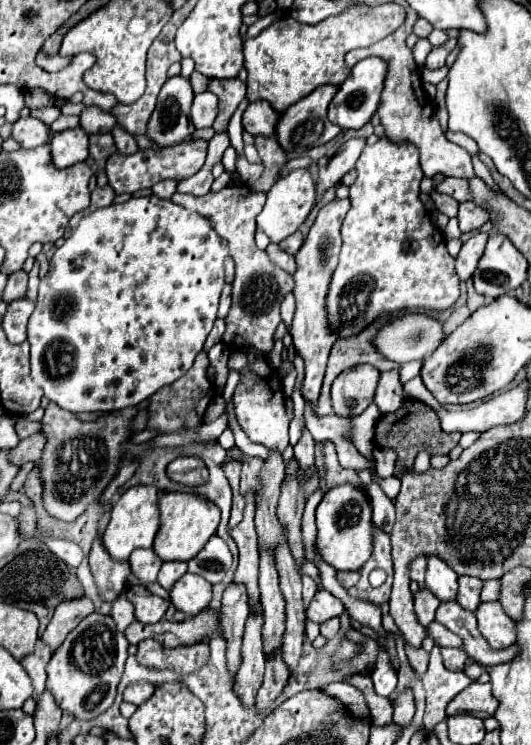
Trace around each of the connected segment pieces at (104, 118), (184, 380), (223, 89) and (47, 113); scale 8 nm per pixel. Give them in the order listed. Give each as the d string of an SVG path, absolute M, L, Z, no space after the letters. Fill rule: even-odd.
M85 108L81 112L81 128L87 132L87 134L99 134L99 132L111 132L117 122L115 122L115 116L111 112L103 112L99 108Z
M201 350L195 358L195 364L191 366L191 370L187 374L183 374L179 380L175 380L169 386L163 386L159 392L155 392L149 398L149 422L147 428L149 430L157 430L157 432L183 432L183 430L191 430L191 428L199 428L203 424L203 416L205 410L209 406L209 402L215 398L215 386L209 380L209 356L205 350Z
M229 78L229 80L211 80L209 82L209 92L213 92L219 98L219 114L213 124L215 132L227 130L229 118L237 110L237 106L245 100L247 84L239 78Z
M47 106L47 108L41 108L41 110L33 110L31 116L39 118L43 124L51 126L51 124L61 116L61 108L57 108L57 106Z

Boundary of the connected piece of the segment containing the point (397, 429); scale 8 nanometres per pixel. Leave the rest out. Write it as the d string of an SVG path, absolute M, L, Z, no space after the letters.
M405 398L399 410L391 414L383 414L375 428L375 446L397 452L397 464L395 464L395 474L393 474L395 478L401 478L403 470L413 468L413 460L417 452L425 450L429 454L449 454L459 444L459 438L461 438L459 432L451 432L451 434L443 432L435 410L431 410L421 400L413 400L413 398Z

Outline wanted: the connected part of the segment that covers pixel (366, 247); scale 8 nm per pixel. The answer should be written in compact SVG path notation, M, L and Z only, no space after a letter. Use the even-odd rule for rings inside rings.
M383 136L377 144L365 146L357 160L357 174L349 194L351 210L341 226L341 258L331 276L331 290L327 294L327 322L331 322L331 330L335 330L337 338L359 334L363 326L369 326L383 314L395 314L399 310L441 312L451 308L459 298L455 258L447 252L443 232L431 222L429 212L419 200L419 182L423 180L419 148L411 146L411 142L391 142Z

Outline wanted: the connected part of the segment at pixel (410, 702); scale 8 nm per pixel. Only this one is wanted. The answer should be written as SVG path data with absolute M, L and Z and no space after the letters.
M405 690L405 692L401 692L401 694L395 698L393 708L395 708L393 720L395 720L399 726L409 726L411 720L413 720L413 714L415 714L413 690Z

